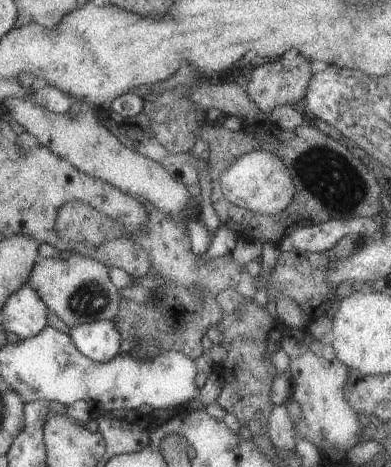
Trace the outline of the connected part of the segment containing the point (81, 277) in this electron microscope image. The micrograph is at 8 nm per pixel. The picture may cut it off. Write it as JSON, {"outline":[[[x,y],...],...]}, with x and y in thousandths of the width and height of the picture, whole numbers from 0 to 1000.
{"outline":[[[197,540],[171,552],[146,548],[90,561],[66,606],[100,632],[125,672],[151,681],[176,702],[248,685],[286,685],[312,640],[279,595],[276,576],[248,557]]]}

